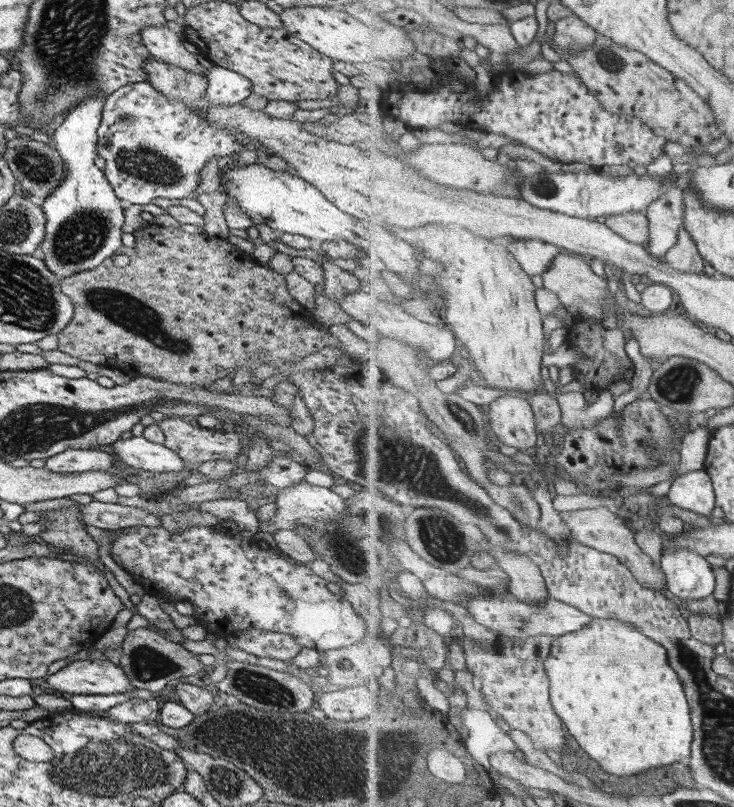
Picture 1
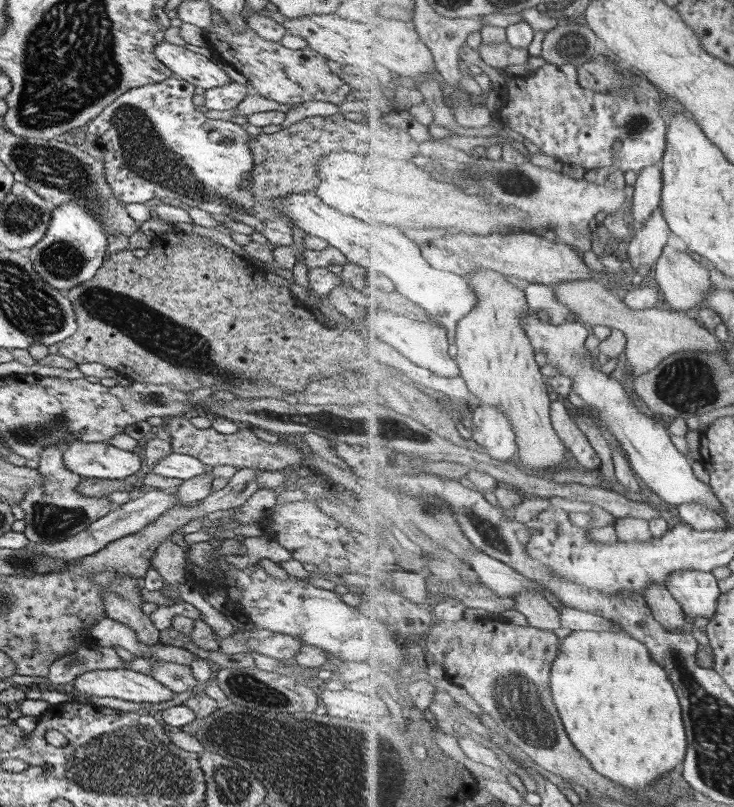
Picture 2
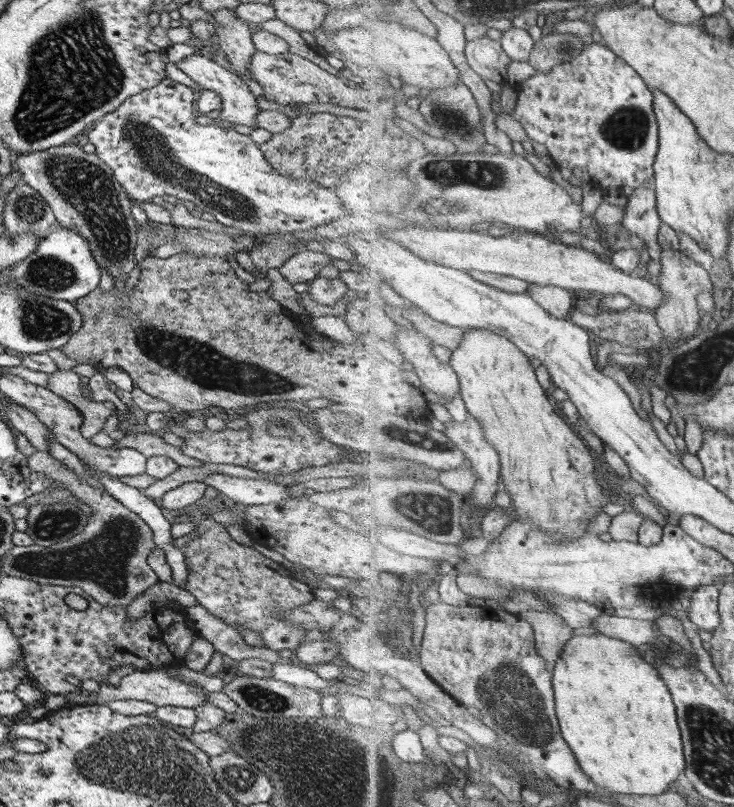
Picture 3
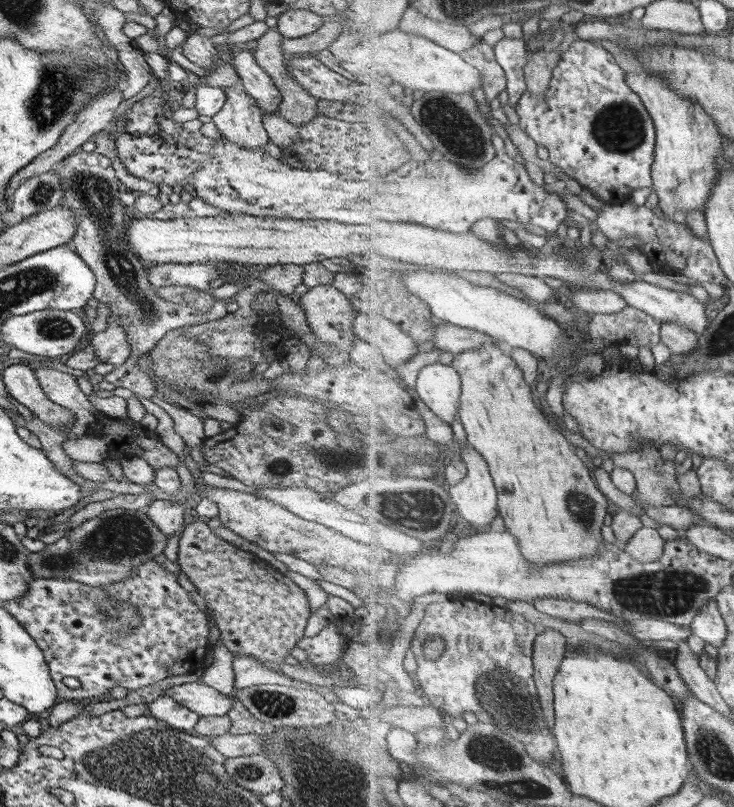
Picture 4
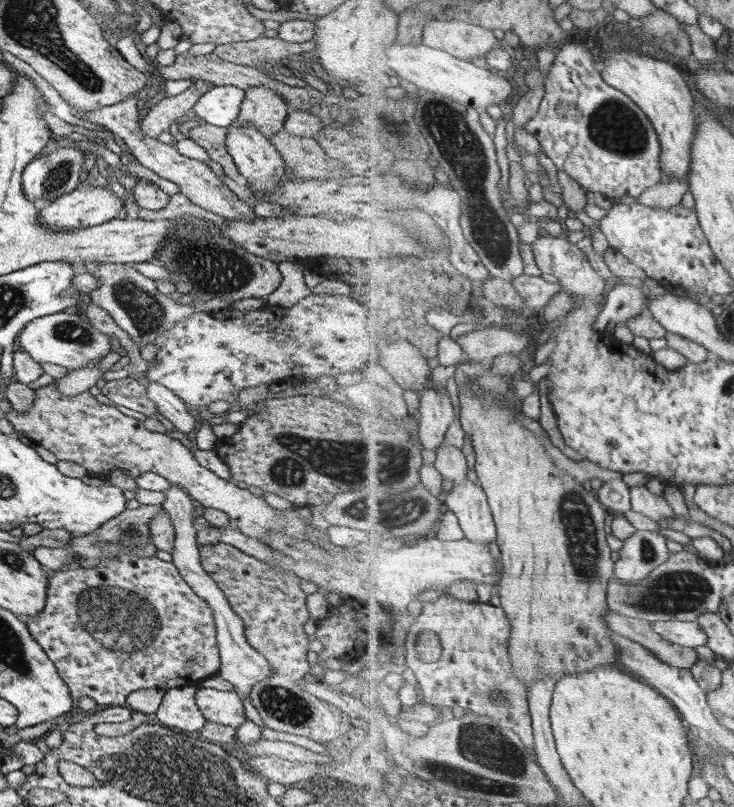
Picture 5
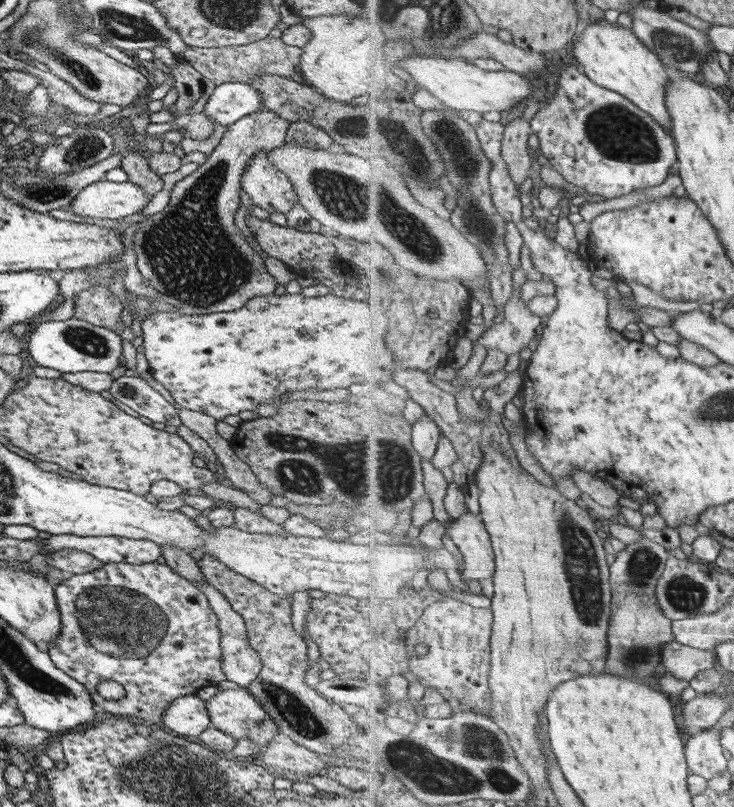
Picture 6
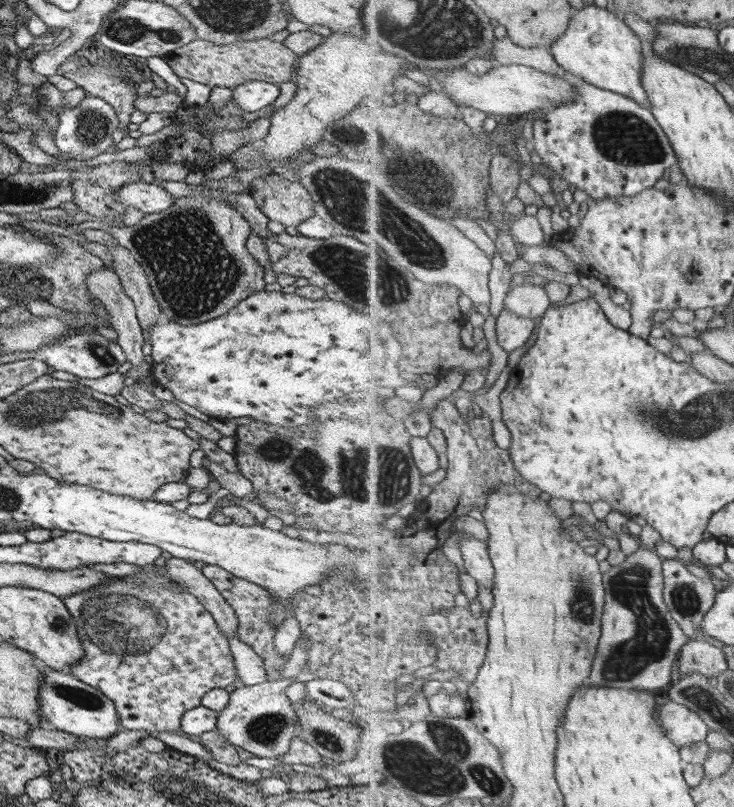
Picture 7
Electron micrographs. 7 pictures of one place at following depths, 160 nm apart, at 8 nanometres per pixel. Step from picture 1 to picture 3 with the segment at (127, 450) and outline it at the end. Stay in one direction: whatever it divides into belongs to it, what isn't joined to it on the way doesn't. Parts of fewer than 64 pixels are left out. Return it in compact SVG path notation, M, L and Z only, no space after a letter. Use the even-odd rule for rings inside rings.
M209 474L202 481L206 486L212 486L226 502L241 503L249 507L263 504L279 504L285 500L297 500L302 496L290 496L287 487L262 481L261 479L245 479L244 477L229 477L221 474Z

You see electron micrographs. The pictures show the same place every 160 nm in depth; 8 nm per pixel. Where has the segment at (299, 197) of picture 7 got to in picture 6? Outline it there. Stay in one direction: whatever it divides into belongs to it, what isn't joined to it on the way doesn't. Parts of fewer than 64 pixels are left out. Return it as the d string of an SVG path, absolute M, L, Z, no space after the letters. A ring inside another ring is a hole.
M257 151L240 178L240 187L252 204L270 214L285 215L296 202L289 179L268 159L268 152Z

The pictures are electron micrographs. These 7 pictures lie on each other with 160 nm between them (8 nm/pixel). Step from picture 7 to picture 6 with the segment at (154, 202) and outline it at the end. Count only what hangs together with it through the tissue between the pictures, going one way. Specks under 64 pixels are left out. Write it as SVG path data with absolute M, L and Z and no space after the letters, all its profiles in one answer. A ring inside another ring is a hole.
M102 178L84 186L67 207L77 217L116 221L139 212L150 198L130 182L110 182Z

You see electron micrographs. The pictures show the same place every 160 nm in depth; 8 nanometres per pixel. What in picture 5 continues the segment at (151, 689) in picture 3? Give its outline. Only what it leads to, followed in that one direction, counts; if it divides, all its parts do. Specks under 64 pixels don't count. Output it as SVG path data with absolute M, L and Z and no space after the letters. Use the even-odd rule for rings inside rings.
M197 687L194 698L195 705L206 722L231 726L236 730L247 721L243 704L234 691Z

